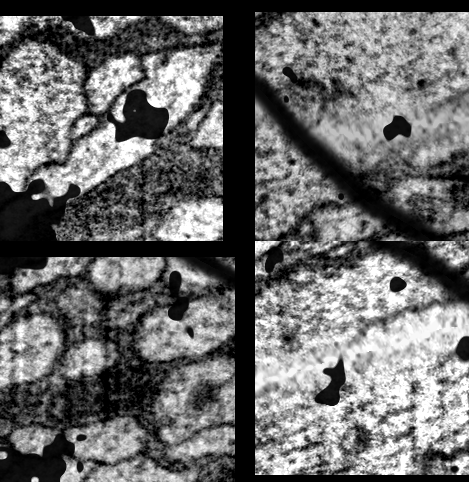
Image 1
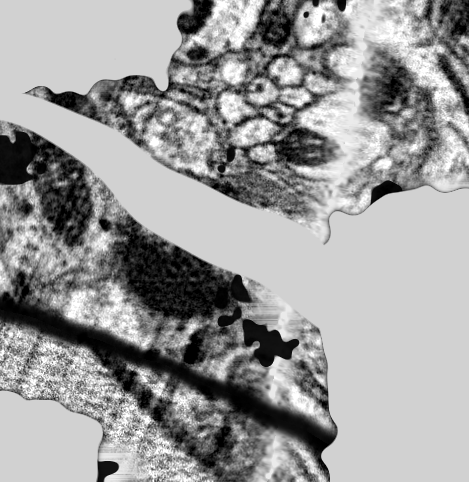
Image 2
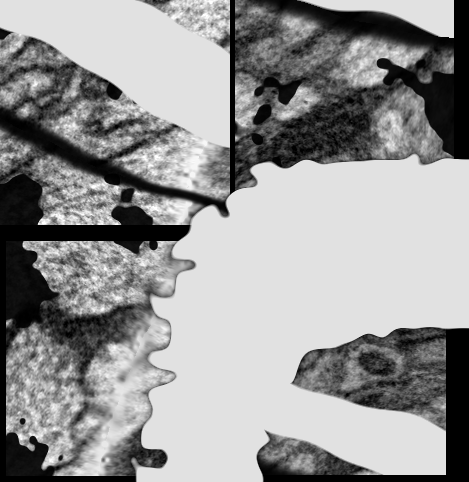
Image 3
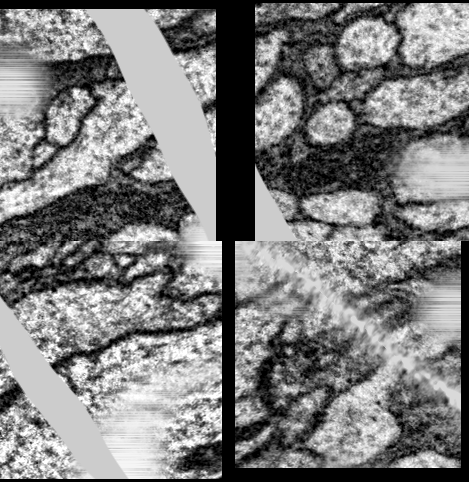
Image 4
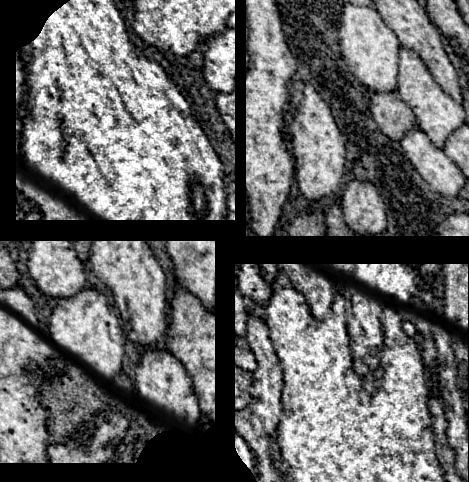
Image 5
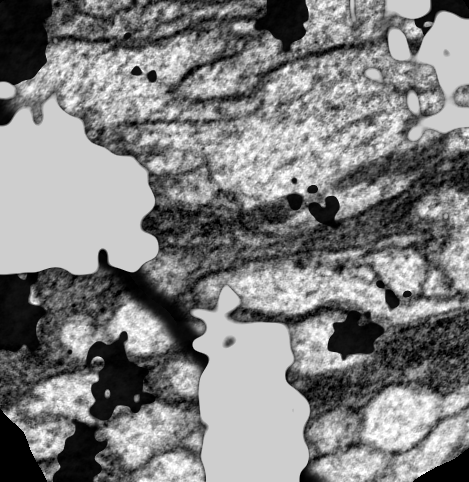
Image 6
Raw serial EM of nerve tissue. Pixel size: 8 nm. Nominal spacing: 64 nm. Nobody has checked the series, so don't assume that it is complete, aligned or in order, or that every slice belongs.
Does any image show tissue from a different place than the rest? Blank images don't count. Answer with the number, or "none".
2

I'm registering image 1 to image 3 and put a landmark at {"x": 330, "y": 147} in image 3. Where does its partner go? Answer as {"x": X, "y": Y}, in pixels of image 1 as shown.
{"x": 106, "y": 414}

